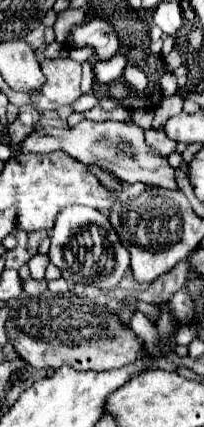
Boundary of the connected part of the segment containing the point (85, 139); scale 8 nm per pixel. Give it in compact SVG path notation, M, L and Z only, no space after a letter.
M81 120L75 128L41 128L25 136L21 144L17 144L19 152L53 152L63 150L75 160L83 164L97 164L107 172L117 174L125 182L145 182L163 188L177 188L173 178L173 168L165 158L151 152L143 140L143 128L129 122L93 122Z

